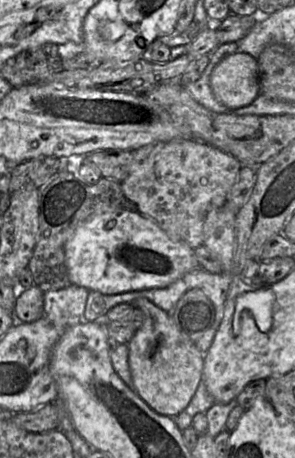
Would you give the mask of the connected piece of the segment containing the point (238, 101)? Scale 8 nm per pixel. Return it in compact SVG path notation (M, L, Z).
M241 51L226 56L212 70L210 85L216 99L228 108L251 104L260 93L257 60Z

